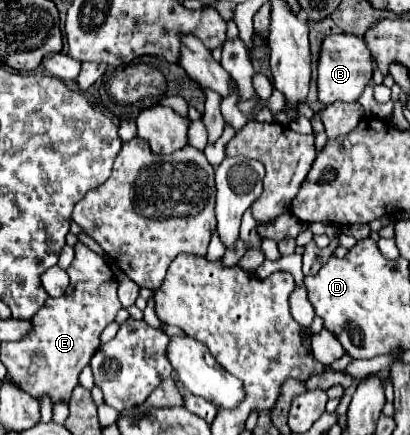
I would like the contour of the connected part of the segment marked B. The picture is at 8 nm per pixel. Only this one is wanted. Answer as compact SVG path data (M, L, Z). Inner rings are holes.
M332 34L324 40L318 60L318 100L328 106L332 102L356 102L370 84L374 72L374 56L366 42L354 34Z

